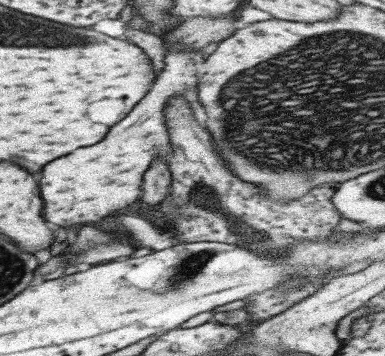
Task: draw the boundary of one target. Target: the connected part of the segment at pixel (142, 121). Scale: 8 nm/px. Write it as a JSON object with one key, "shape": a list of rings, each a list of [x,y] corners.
{"shape":[[[196,52],[166,54],[164,68],[156,76],[152,88],[124,116],[124,120],[116,122],[116,126],[106,132],[100,142],[74,150],[72,154],[66,154],[42,166],[42,178],[38,182],[40,198],[44,204],[42,218],[66,228],[74,224],[87,225],[86,222],[96,222],[102,216],[132,204],[140,194],[140,178],[150,160],[155,159],[154,156],[162,156],[159,159],[164,159],[166,163],[171,153],[162,106],[172,95],[186,94],[184,88],[195,88],[196,76],[198,72],[204,72],[204,68],[208,66],[204,66],[204,58]]]}

